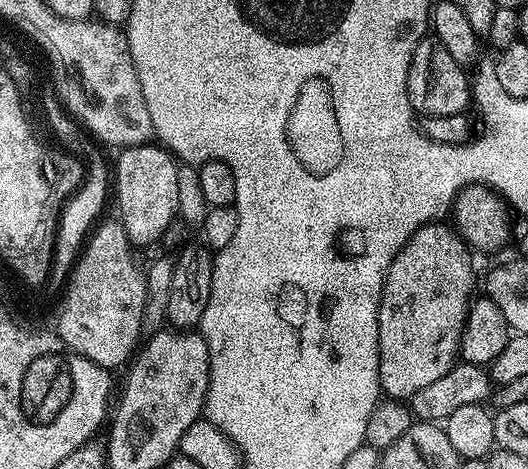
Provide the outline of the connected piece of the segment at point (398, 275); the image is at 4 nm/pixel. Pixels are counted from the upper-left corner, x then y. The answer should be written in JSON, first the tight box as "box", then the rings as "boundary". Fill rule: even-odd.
{"box":[379,221,473,401],"boundary":[[[436,221],[424,223],[422,227],[418,227],[411,234],[415,238],[415,243],[406,243],[399,250],[395,255],[395,260],[388,265],[383,276],[383,302],[379,304],[379,385],[382,394],[395,401],[410,400],[411,395],[417,393],[417,389],[425,389],[425,385],[430,385],[440,377],[445,377],[445,373],[449,373],[449,369],[455,366],[459,355],[459,342],[455,339],[455,335],[461,335],[463,332],[463,326],[459,324],[459,319],[467,319],[468,307],[464,305],[463,299],[473,299],[473,288],[467,284],[467,275],[473,270],[473,264],[467,260],[469,251],[463,239],[452,228],[451,232],[445,224],[446,222]]]}

